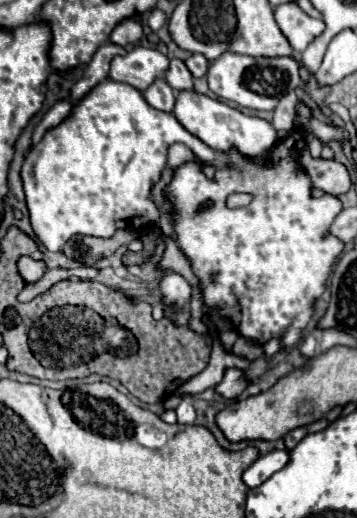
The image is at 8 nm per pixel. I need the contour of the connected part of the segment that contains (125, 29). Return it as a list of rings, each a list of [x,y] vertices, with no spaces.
[[[128,18],[114,28],[114,32],[110,34],[110,42],[118,46],[128,46],[128,44],[136,44],[140,36],[142,36],[140,22],[136,22],[134,18]]]

